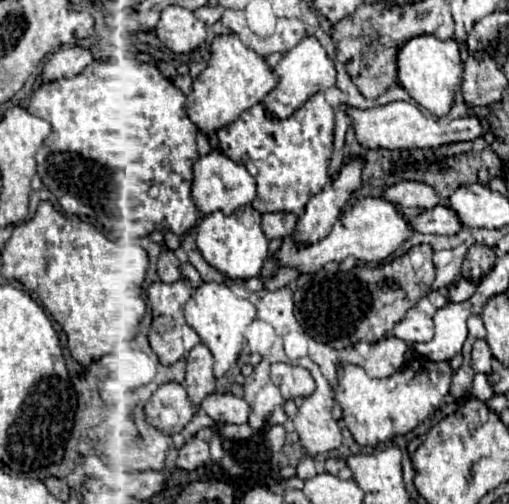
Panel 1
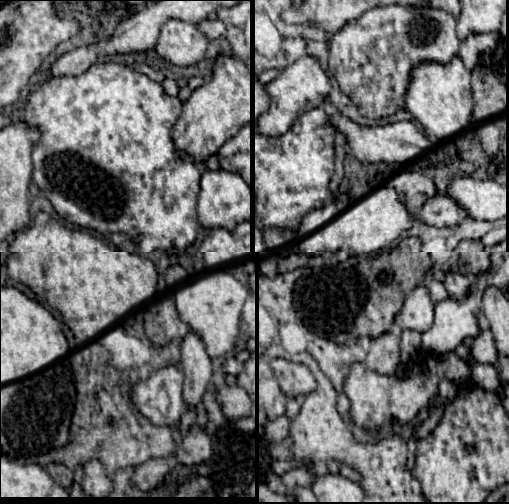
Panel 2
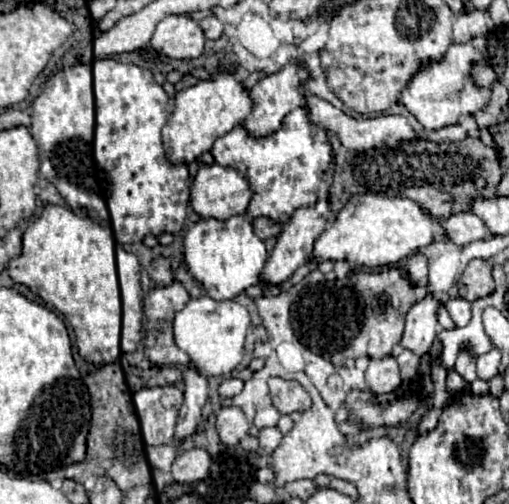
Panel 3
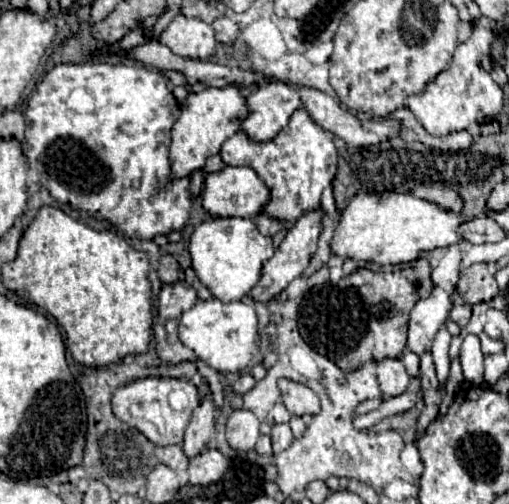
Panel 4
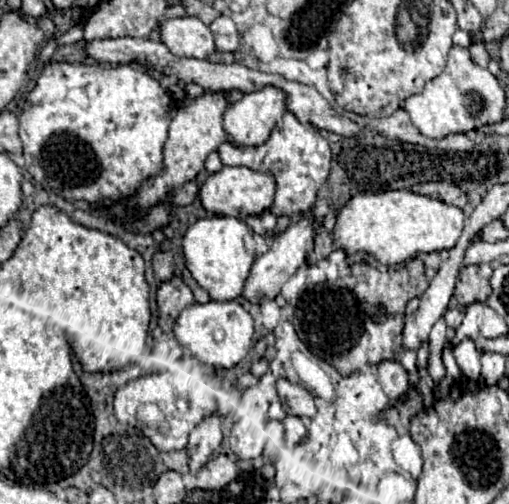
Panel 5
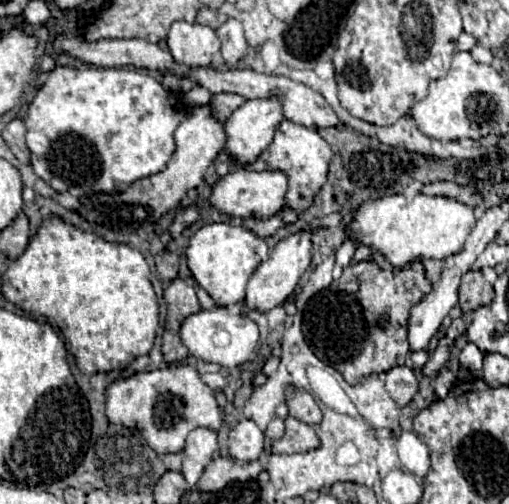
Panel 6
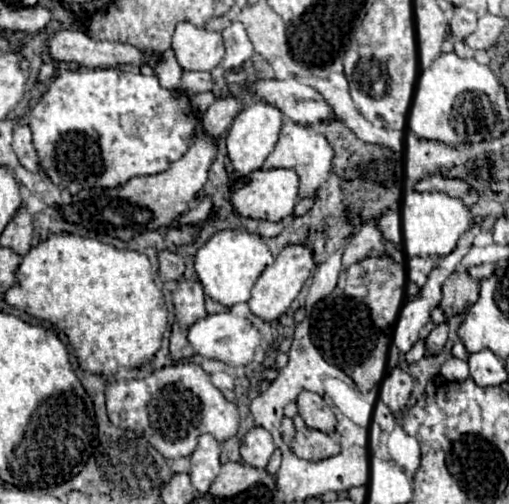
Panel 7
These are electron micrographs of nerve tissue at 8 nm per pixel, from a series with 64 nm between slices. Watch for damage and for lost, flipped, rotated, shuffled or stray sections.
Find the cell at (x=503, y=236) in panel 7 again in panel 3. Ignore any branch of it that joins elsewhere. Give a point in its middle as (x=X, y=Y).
(x=463, y=228)

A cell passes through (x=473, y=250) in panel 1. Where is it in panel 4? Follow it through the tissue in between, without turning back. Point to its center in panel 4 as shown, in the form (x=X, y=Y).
(x=477, y=286)

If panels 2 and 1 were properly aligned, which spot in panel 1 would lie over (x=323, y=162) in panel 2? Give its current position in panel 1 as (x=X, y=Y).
(x=323, y=151)

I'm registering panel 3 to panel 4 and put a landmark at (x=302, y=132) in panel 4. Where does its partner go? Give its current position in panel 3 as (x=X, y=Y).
(x=295, y=133)

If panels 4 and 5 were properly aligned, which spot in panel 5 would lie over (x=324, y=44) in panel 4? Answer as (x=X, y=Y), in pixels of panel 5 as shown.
(x=319, y=42)

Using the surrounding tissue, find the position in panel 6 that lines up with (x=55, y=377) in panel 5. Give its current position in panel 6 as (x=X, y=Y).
(x=50, y=375)

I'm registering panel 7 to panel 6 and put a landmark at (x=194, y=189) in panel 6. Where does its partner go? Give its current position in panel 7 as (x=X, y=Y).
(x=201, y=190)

